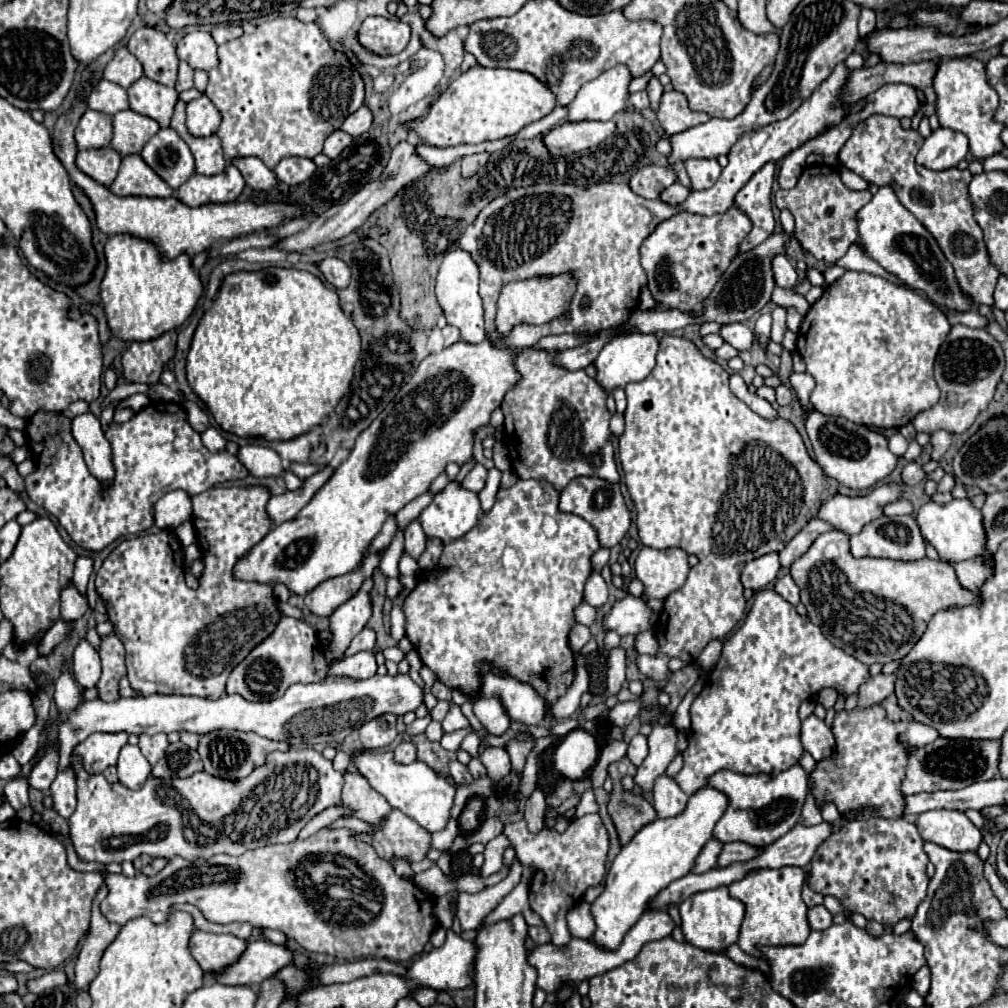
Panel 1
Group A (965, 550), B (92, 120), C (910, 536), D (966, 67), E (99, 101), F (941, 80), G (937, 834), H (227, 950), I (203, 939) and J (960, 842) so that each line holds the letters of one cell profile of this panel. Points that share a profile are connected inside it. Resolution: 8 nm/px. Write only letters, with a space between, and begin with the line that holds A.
A
B
C
D F
E
G J
H I

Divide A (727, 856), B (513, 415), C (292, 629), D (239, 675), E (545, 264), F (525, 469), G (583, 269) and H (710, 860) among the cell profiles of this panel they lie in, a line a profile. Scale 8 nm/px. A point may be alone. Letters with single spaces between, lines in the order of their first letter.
A
B F
C D
E G
H

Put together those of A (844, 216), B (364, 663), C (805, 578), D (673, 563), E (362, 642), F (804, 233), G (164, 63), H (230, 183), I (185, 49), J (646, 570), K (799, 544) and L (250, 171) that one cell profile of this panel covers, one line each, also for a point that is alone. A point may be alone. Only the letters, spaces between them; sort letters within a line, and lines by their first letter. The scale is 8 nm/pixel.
A F
B
C
D J
E
G
H
I
K
L

